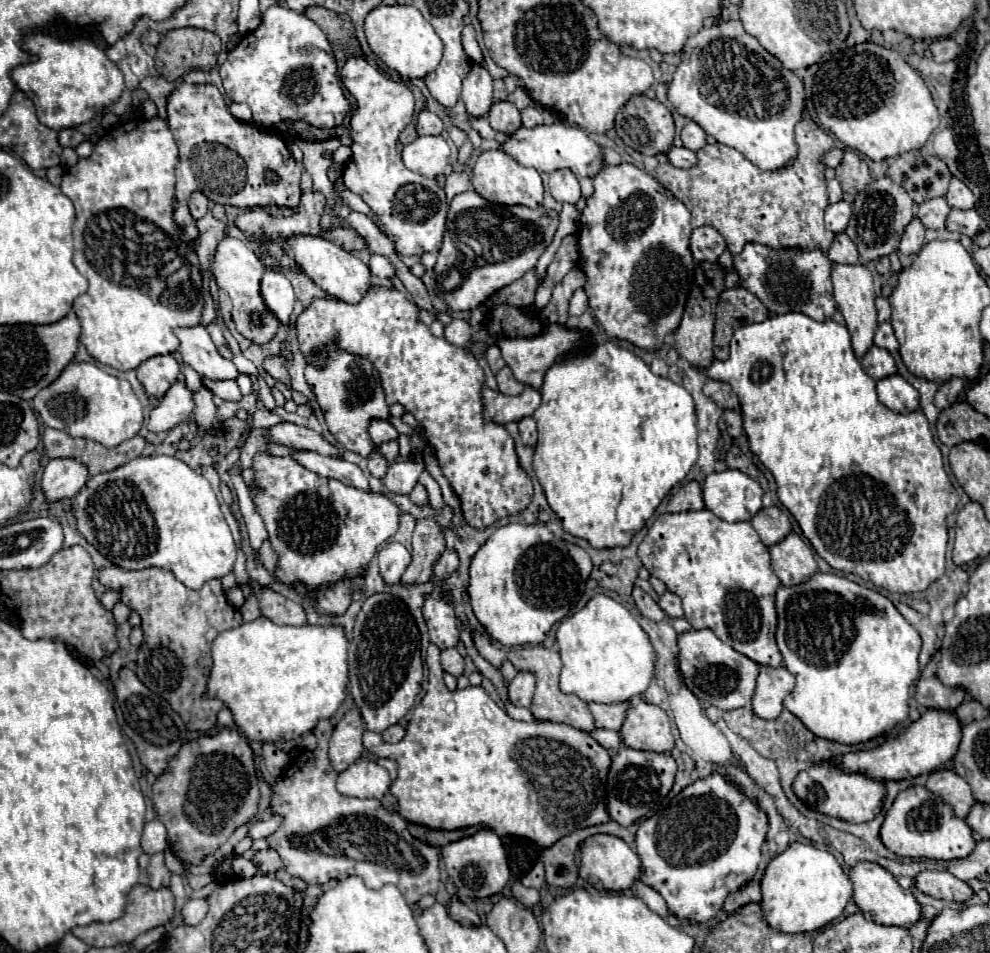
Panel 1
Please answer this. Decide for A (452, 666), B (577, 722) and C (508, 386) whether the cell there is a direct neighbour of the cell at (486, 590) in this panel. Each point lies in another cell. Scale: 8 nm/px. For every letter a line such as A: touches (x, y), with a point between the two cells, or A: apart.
A: apart
B: touches (509, 647)
C: apart

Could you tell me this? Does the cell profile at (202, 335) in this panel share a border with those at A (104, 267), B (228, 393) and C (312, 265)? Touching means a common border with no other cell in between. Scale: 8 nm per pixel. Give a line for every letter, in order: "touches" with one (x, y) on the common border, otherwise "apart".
A: touches (182, 326)
B: touches (217, 380)
C: apart

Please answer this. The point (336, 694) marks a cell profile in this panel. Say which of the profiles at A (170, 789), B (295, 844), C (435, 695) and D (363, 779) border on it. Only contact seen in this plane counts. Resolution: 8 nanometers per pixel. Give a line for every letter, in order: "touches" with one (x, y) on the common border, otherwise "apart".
A: touches (243, 734)
B: touches (319, 720)
C: apart
D: apart

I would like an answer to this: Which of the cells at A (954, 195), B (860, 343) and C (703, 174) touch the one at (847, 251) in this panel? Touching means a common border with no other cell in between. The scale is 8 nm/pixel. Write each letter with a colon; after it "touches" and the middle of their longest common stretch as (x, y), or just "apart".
A: apart
B: touches (845, 263)
C: touches (831, 243)

